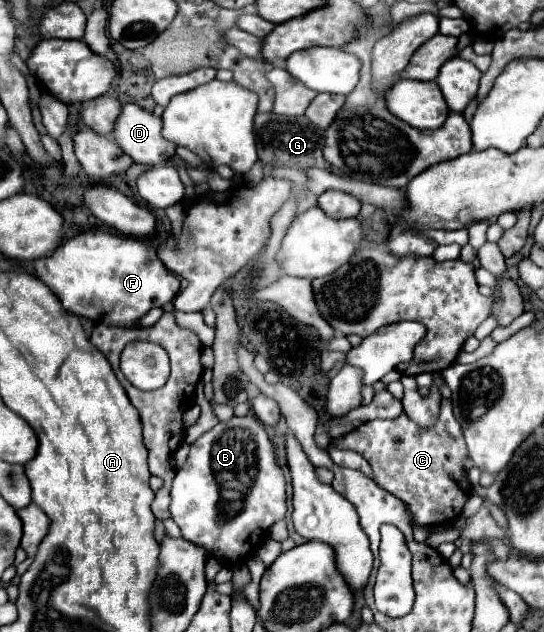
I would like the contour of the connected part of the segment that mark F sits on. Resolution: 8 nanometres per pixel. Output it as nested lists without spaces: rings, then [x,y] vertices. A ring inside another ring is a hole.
[[[84,232],[66,240],[60,250],[32,262],[34,274],[48,284],[62,306],[94,323],[132,328],[150,308],[164,306],[180,290],[180,278],[166,270],[150,240],[110,232]]]

